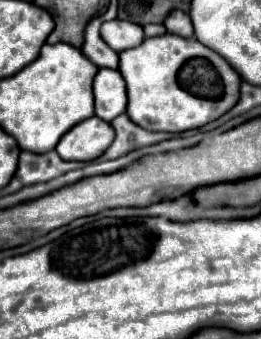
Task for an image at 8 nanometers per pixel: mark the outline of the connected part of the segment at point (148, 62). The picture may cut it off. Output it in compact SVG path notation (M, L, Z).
M156 36L120 54L120 74L128 90L128 118L150 132L184 132L226 114L240 96L240 74L196 38Z

